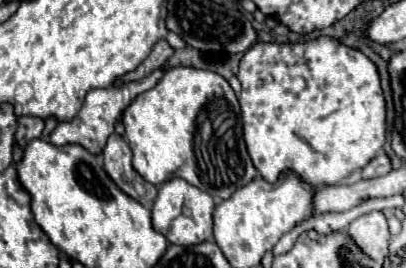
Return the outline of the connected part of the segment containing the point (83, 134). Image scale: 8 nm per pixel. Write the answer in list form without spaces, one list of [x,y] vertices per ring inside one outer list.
[[[159,66],[157,70],[153,70],[151,74],[147,74],[141,80],[135,82],[127,82],[123,86],[111,86],[111,88],[103,88],[103,90],[91,90],[85,96],[83,108],[79,110],[79,114],[75,116],[75,120],[71,122],[59,122],[57,128],[51,132],[49,142],[55,146],[63,146],[63,144],[79,144],[85,150],[89,150],[91,154],[101,154],[101,150],[105,148],[107,138],[115,132],[115,124],[121,120],[125,108],[135,100],[135,96],[151,90],[167,72],[167,66]]]

